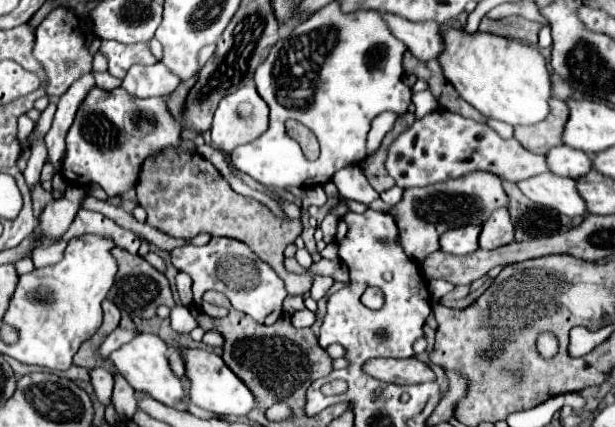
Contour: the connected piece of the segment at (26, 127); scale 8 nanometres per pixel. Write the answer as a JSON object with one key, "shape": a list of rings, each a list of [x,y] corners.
{"shape":[[[22,115],[22,117],[18,119],[18,139],[20,139],[22,151],[28,149],[28,135],[32,133],[32,129],[34,129],[34,121],[28,119],[26,115]]]}

